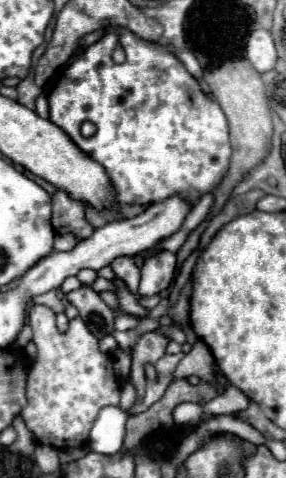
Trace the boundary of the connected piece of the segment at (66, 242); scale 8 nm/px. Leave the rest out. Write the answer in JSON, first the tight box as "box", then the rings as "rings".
{"box":[54,234,76,252],"rings":[[[58,234],[56,236],[56,242],[54,242],[54,248],[56,250],[66,250],[66,252],[70,252],[72,248],[76,246],[76,238],[72,236],[72,234]]]}

